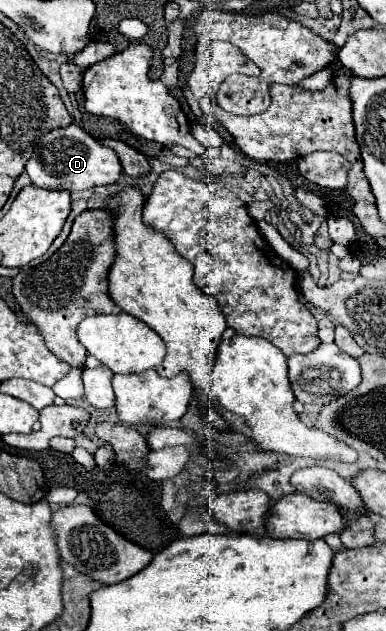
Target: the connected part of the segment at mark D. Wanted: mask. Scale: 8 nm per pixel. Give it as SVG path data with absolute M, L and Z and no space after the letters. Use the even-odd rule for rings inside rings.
M72 123L70 127L52 129L40 139L40 143L34 147L30 161L26 163L26 173L30 175L36 187L78 191L116 183L122 173L122 167L112 149L104 147L100 141L88 135L86 129Z

